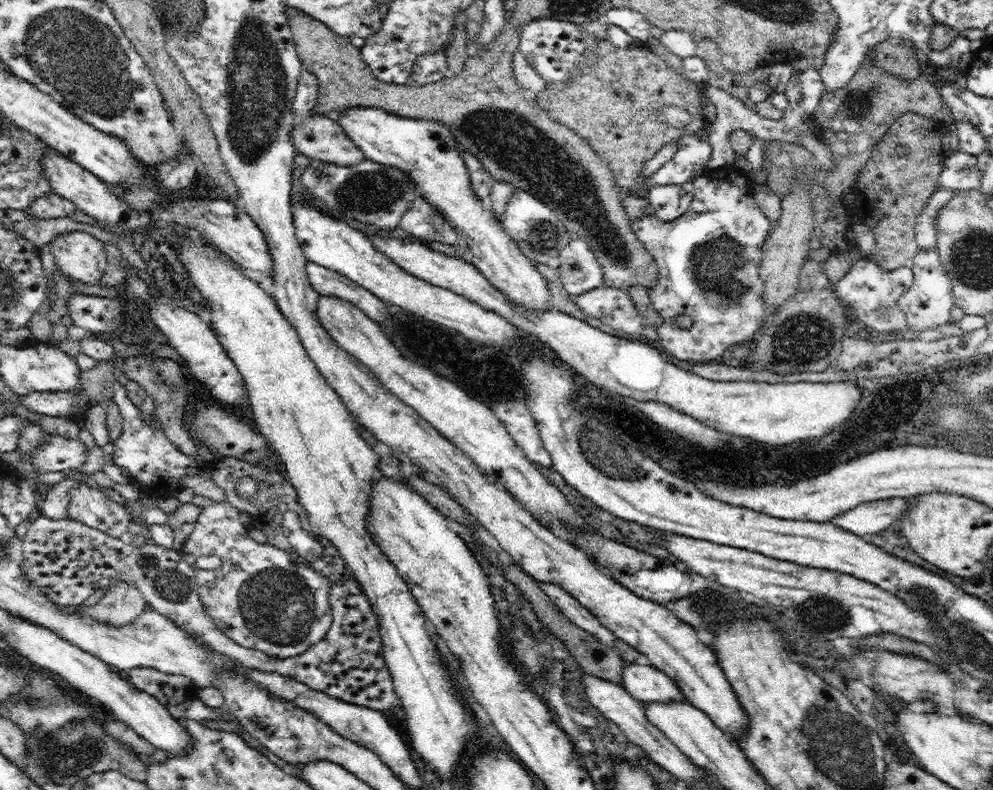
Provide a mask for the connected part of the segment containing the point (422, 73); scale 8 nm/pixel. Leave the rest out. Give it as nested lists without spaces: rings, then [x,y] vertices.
[[[445,47],[439,48],[435,53],[424,53],[419,56],[411,72],[411,80],[416,85],[438,82],[448,73],[448,57]]]

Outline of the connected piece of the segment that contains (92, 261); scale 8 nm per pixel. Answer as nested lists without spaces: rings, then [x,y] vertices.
[[[74,231],[56,234],[51,251],[58,269],[71,278],[86,284],[98,284],[106,272],[104,243],[88,232]]]

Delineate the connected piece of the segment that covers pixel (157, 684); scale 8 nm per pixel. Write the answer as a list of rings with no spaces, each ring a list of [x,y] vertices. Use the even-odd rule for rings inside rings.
[[[132,668],[125,678],[136,688],[164,703],[175,718],[182,716],[194,698],[198,697],[198,686],[181,674],[166,674],[155,668]]]

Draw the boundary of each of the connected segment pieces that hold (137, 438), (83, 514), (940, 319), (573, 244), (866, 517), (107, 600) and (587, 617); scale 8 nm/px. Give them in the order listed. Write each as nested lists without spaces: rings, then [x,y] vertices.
[[[119,383],[112,388],[113,402],[116,402],[124,418],[122,434],[113,440],[113,463],[122,468],[128,468],[129,483],[140,489],[140,493],[152,498],[173,497],[182,487],[180,478],[184,476],[203,476],[212,479],[213,467],[210,466],[199,453],[188,456],[180,451],[177,446],[167,442],[160,422],[150,426],[140,412],[140,408],[130,401],[127,390]]]
[[[84,482],[72,490],[68,516],[117,539],[125,537],[130,520],[135,520],[123,504]]]
[[[919,249],[910,267],[913,272],[913,284],[902,294],[902,298],[897,300],[897,304],[904,312],[910,330],[920,330],[927,336],[932,328],[951,322],[951,308],[955,305],[952,296],[952,283],[940,262],[936,249]]]
[[[574,236],[558,254],[561,281],[573,297],[603,284],[603,270],[586,237]]]
[[[896,497],[863,503],[850,512],[836,516],[834,524],[858,536],[876,534],[890,524],[898,524],[904,511],[908,507],[908,500]]]
[[[119,581],[113,587],[110,587],[105,595],[91,607],[77,607],[76,612],[82,616],[89,616],[96,622],[102,624],[111,624],[112,626],[124,626],[124,624],[130,624],[130,622],[136,620],[145,609],[148,608],[148,604],[140,592],[140,589],[136,588],[136,585],[132,582]]]
[[[539,582],[541,589],[550,597],[576,626],[594,634],[600,642],[614,646],[615,636],[585,606],[582,606],[570,593],[552,583]]]

